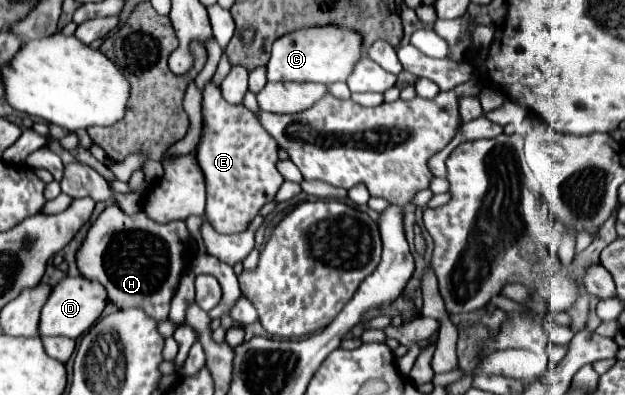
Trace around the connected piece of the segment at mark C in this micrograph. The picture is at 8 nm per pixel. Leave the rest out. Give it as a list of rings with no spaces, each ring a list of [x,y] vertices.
[[[337,27],[299,29],[273,43],[271,59],[267,63],[267,81],[317,81],[331,85],[335,81],[345,81],[359,57],[359,35],[353,31],[339,31]]]

